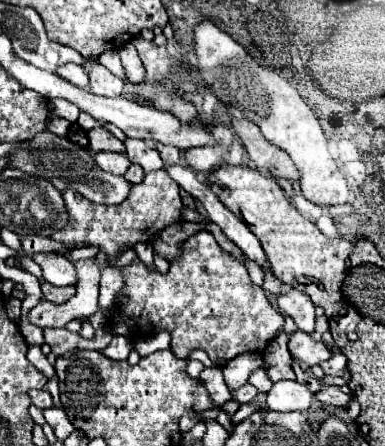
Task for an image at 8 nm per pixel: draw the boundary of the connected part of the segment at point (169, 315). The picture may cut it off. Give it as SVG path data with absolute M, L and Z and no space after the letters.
M200 231L184 241L182 255L170 261L170 271L166 275L148 271L142 261L134 261L132 265L124 267L124 281L126 285L122 293L128 295L128 303L116 305L120 315L116 317L116 323L112 323L112 331L132 339L144 339L166 329L172 333L170 349L180 359L186 359L192 349L206 351L208 357L218 365L234 359L240 353L262 353L266 345L276 337L276 333L284 327L284 313L270 305L264 289L250 281L244 263L226 253L208 231Z

